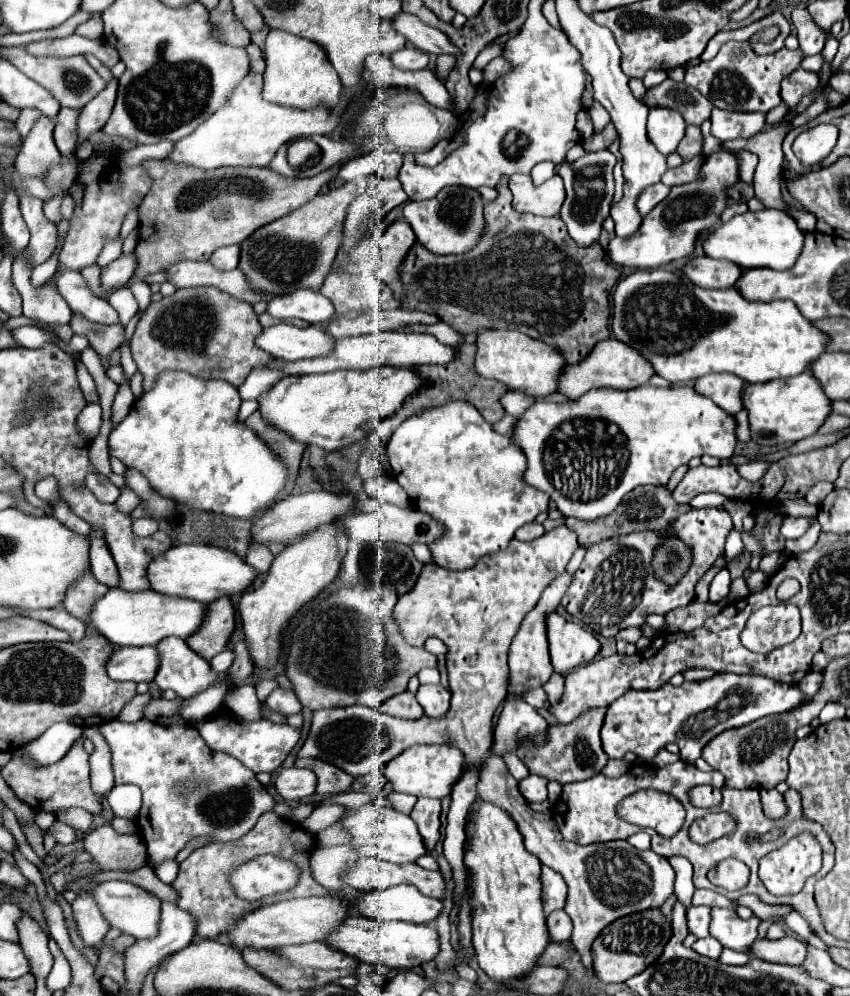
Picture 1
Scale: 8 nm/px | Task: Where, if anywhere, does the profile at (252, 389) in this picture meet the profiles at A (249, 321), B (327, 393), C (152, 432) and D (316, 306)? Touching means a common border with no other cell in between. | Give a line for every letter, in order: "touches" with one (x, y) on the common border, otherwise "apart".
A: touches (246, 377)
B: touches (270, 387)
C: touches (239, 395)
D: apart

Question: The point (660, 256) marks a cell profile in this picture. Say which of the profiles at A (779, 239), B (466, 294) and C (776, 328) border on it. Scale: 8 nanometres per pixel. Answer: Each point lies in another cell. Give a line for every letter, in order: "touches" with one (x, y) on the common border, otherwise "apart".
A: touches (710, 229)
B: touches (614, 264)
C: touches (650, 268)

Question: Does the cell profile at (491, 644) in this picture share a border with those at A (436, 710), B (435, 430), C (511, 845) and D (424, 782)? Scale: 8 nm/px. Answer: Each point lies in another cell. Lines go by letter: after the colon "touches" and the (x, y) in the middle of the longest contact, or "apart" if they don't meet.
A: touches (442, 715)
B: touches (475, 562)
C: touches (516, 828)
D: touches (434, 745)

